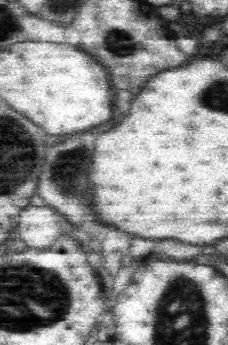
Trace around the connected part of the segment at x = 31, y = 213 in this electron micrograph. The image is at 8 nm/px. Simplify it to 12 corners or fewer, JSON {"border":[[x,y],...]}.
{"border":[[50,207],[20,211],[20,247],[45,251],[62,235]]}

